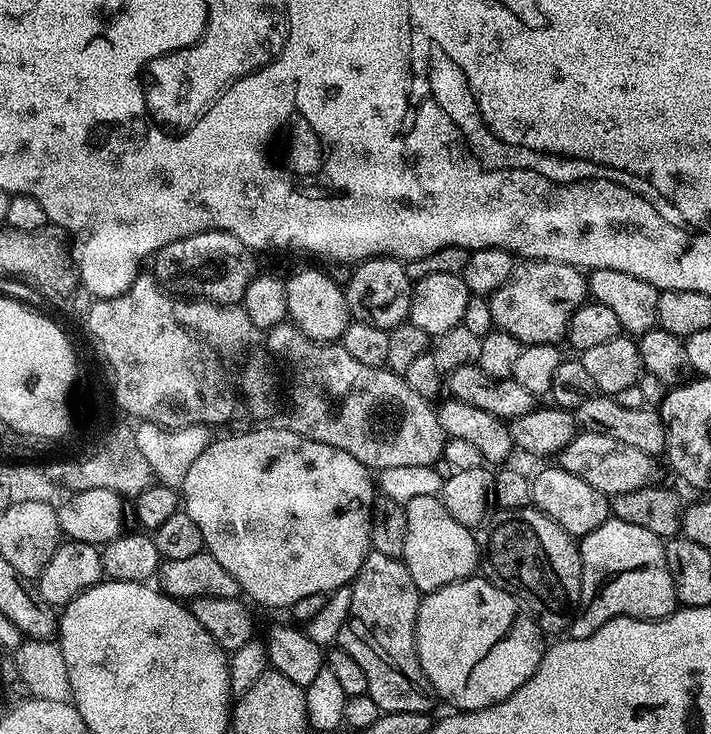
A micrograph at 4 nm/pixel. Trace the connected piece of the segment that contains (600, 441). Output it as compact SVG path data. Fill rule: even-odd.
M581 431L558 457L559 467L570 474L578 474L582 482L590 482L594 490L609 498L649 487L655 481L652 479L656 476L656 463L653 457L647 456L642 450L626 446L626 442L618 442L618 438L610 438L604 432Z

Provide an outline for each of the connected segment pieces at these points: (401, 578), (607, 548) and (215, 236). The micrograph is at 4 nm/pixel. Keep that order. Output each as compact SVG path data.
M369 551L350 587L350 614L338 644L366 673L367 696L378 702L381 713L431 713L438 697L416 653L416 615L422 594L403 559Z
M609 518L598 530L583 537L579 545L584 573L580 606L570 629L571 639L586 638L619 616L665 620L677 611L674 578L670 578L670 566L666 566L665 541L661 537L650 534L650 530L642 530L642 526Z
M199 232L178 242L170 242L160 249L154 257L154 275L161 285L167 286L177 297L208 300L211 304L239 305L246 288L258 274L256 260L252 256L255 256L253 249L229 232Z

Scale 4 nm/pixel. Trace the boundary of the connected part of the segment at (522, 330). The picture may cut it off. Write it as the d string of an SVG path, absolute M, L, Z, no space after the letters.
M524 258L513 267L506 286L492 295L488 305L493 325L519 340L521 345L559 345L567 337L574 314L589 296L588 276L576 265Z

